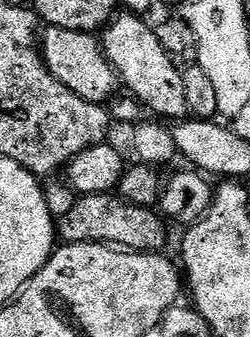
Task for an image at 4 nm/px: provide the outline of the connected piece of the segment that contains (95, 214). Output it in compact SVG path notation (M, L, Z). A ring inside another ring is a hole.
M109 194L82 195L74 199L67 214L59 217L59 236L66 244L108 244L130 252L160 253L165 244L165 227L166 221L154 209L128 204Z

